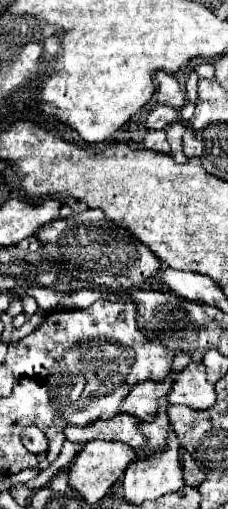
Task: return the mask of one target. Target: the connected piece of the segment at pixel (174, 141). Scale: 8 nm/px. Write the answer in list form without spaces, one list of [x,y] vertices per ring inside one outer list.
[[[173,122],[171,126],[167,126],[167,142],[169,142],[169,146],[171,146],[171,156],[177,160],[177,162],[185,162],[187,158],[183,156],[183,152],[181,152],[181,136],[183,136],[183,132],[185,132],[185,126],[183,126],[183,122]]]

